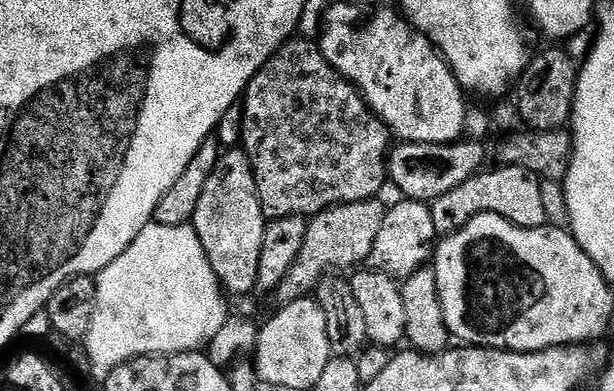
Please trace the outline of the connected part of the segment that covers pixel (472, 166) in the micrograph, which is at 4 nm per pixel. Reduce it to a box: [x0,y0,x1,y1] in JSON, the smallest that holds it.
[388,140,487,202]

